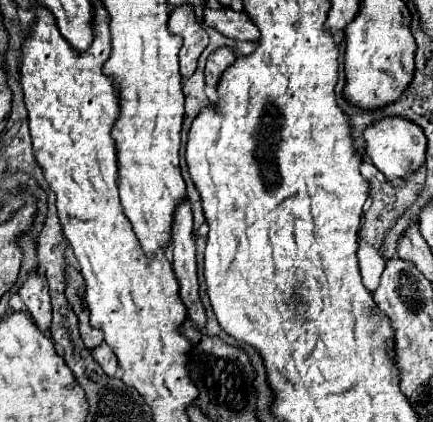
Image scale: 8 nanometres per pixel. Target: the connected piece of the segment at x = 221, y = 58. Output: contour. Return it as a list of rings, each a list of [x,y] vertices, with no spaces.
[[[227,47],[217,49],[209,59],[207,59],[207,67],[205,67],[205,83],[209,87],[217,87],[221,75],[225,73],[227,67],[231,67],[235,63],[235,53]]]

